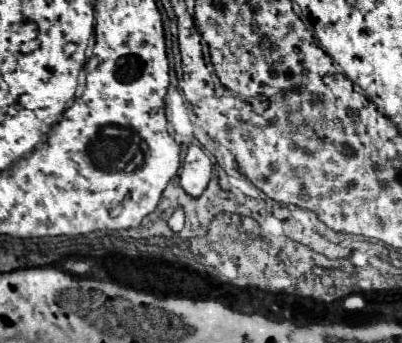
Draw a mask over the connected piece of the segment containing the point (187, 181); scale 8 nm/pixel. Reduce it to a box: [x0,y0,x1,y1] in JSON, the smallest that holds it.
[181,145,211,197]

